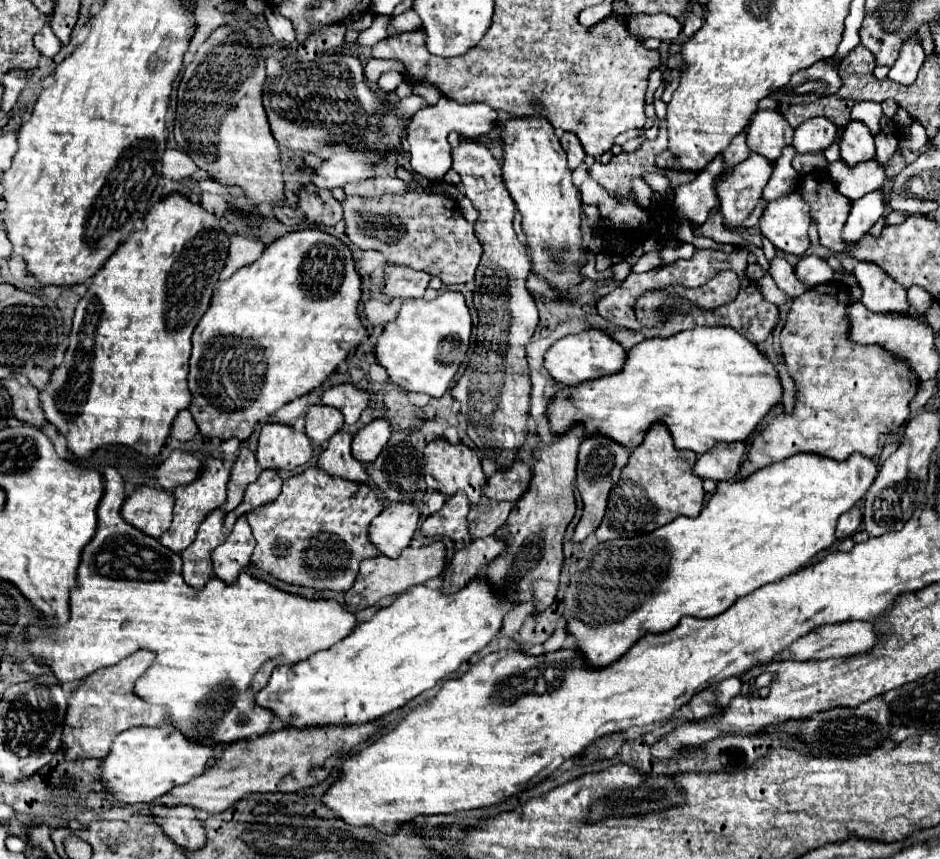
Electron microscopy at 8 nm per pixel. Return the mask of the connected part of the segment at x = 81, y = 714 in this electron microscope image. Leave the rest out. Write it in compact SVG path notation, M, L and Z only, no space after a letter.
M137 650L129 658L99 668L91 676L83 678L79 688L71 694L67 702L67 716L63 726L63 750L65 760L81 760L81 758L103 758L109 752L111 740L129 730L133 726L159 726L165 720L155 720L155 706L143 702L133 694L135 680L149 668L155 656L149 650Z

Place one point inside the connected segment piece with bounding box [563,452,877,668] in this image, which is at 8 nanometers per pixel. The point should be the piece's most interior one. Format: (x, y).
(754, 531)

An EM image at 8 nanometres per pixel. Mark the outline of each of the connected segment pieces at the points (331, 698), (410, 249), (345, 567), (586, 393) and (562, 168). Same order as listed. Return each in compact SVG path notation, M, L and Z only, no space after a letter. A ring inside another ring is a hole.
M483 578L471 580L455 594L443 594L425 584L413 586L401 594L391 606L381 608L369 622L359 624L349 636L335 646L315 652L303 662L279 666L271 674L267 686L255 694L255 702L271 710L285 726L321 728L321 726L351 726L375 722L381 716L403 708L417 694L433 688L439 680L455 672L465 660L487 646L499 632L503 616L513 608L513 602L501 598Z
M403 168L397 170L397 176L409 184L409 190L403 194L387 194L379 198L345 196L341 206L349 240L361 250L381 250L387 262L411 266L413 270L423 270L431 276L439 276L443 284L463 284L473 280L475 268L481 258L481 248L473 232L473 224L463 218L457 202L431 192L419 178ZM405 194L411 194L411 198L401 202L401 196ZM421 194L423 200L413 202ZM385 218L395 218L395 224L391 228L385 228Z
M307 468L283 482L283 490L275 502L259 506L247 514L247 522L253 528L253 536L257 540L251 562L255 568L265 570L287 584L313 588L317 592L347 592L357 578L361 560L377 556L377 548L367 540L367 528L381 510L383 506L367 482L351 482L329 476L321 468Z
M697 326L671 338L653 338L635 344L627 350L625 368L617 374L557 392L553 402L547 406L547 418L553 434L565 434L575 424L583 424L585 436L609 436L609 440L623 444L627 450L639 446L647 430L661 422L671 432L677 450L703 454L719 442L745 440L755 430L757 422L781 402L781 396L783 388L775 376L775 366L757 350L755 344L747 342L733 328Z
M543 116L513 118L503 128L503 180L523 216L525 246L531 250L533 272L545 278L555 290L571 290L583 282L579 268L587 262L581 234L581 198L571 182L567 156L557 140L551 122Z

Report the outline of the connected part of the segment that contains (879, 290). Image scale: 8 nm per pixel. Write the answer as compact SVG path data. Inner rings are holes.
M861 262L855 268L859 286L863 288L861 302L875 314L883 312L911 312L907 290L887 276L879 266Z

